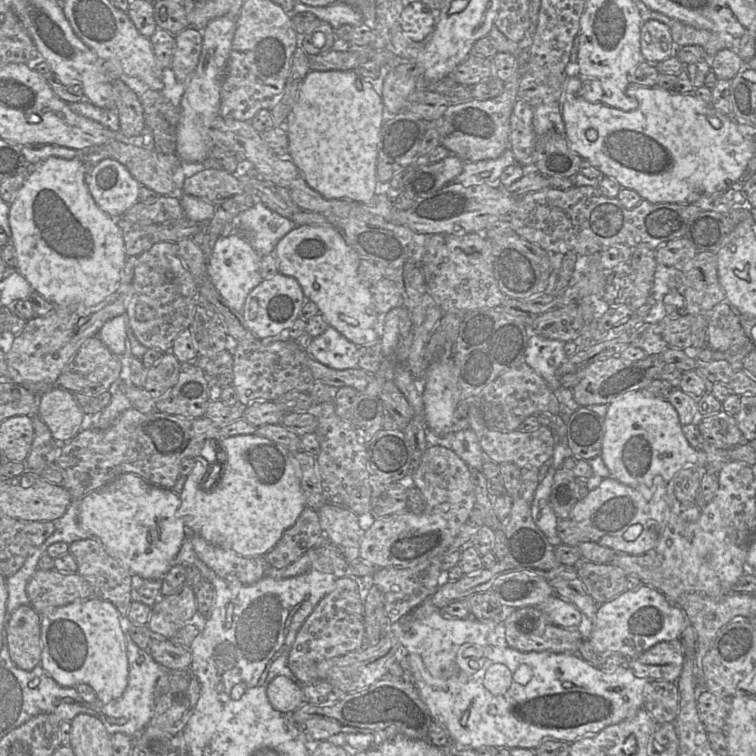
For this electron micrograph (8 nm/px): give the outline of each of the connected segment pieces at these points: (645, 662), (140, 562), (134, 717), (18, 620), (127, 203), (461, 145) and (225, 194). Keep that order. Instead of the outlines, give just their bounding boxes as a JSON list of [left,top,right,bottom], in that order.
[[627,639,684,681],[78,473,187,579],[85,634,164,738],[6,605,40,671],[85,159,140,219],[428,52,520,162],[183,169,245,204]]

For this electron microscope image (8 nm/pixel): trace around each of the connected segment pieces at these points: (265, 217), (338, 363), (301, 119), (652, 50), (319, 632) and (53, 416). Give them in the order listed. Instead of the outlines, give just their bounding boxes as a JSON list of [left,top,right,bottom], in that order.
[[233,203,295,257],[306,327,359,370],[283,70,387,204],[640,19,676,64],[288,577,365,685],[39,385,84,441]]

